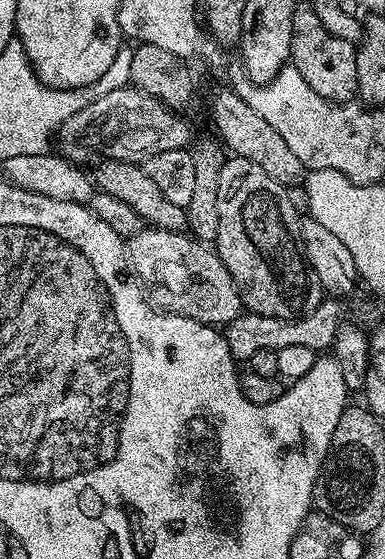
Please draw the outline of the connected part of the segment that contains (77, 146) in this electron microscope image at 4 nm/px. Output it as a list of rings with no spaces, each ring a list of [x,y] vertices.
[[[127,85],[93,99],[88,105],[84,105],[84,109],[80,109],[80,113],[72,113],[72,117],[68,117],[68,121],[64,121],[64,125],[58,130],[56,143],[57,146],[58,143],[62,146],[59,147],[61,154],[79,165],[93,164],[99,157],[142,163],[157,151],[186,149],[191,146],[190,127],[182,117],[179,112],[171,111],[147,91]]]

